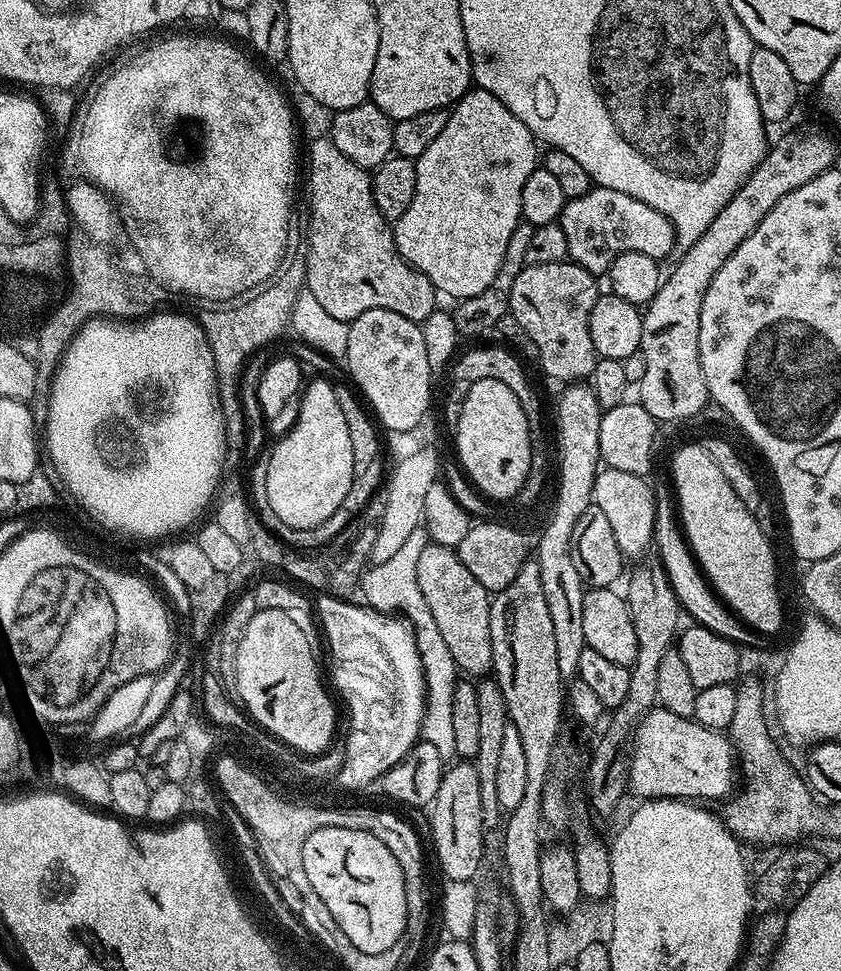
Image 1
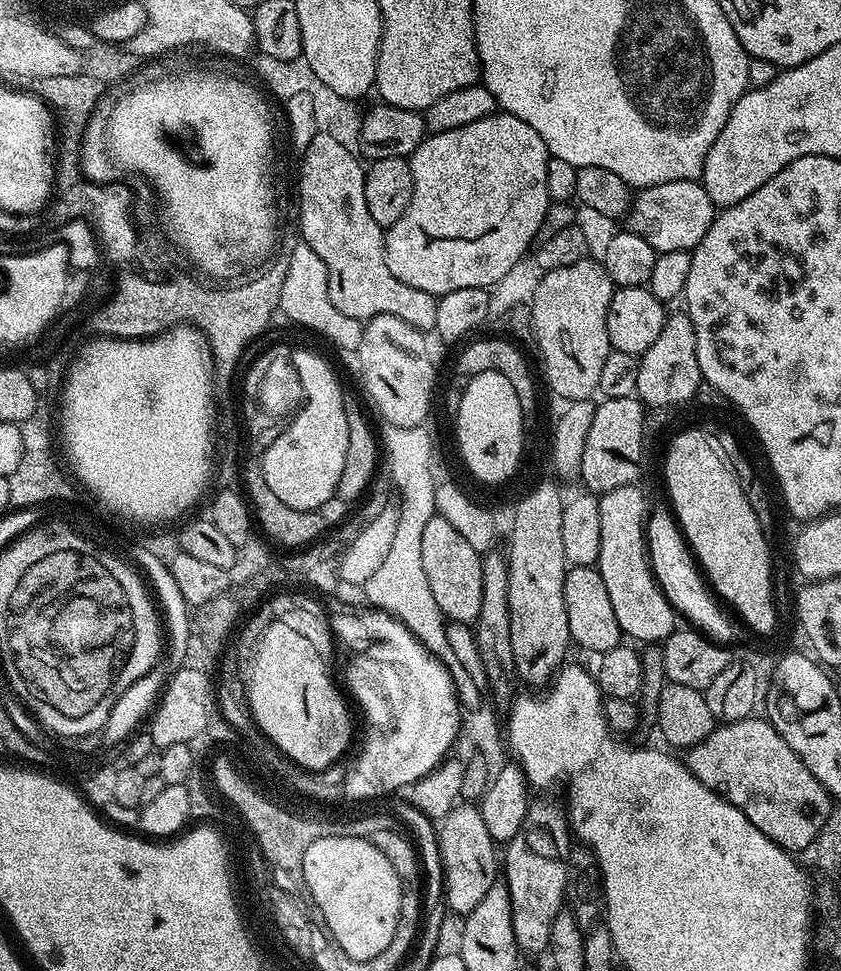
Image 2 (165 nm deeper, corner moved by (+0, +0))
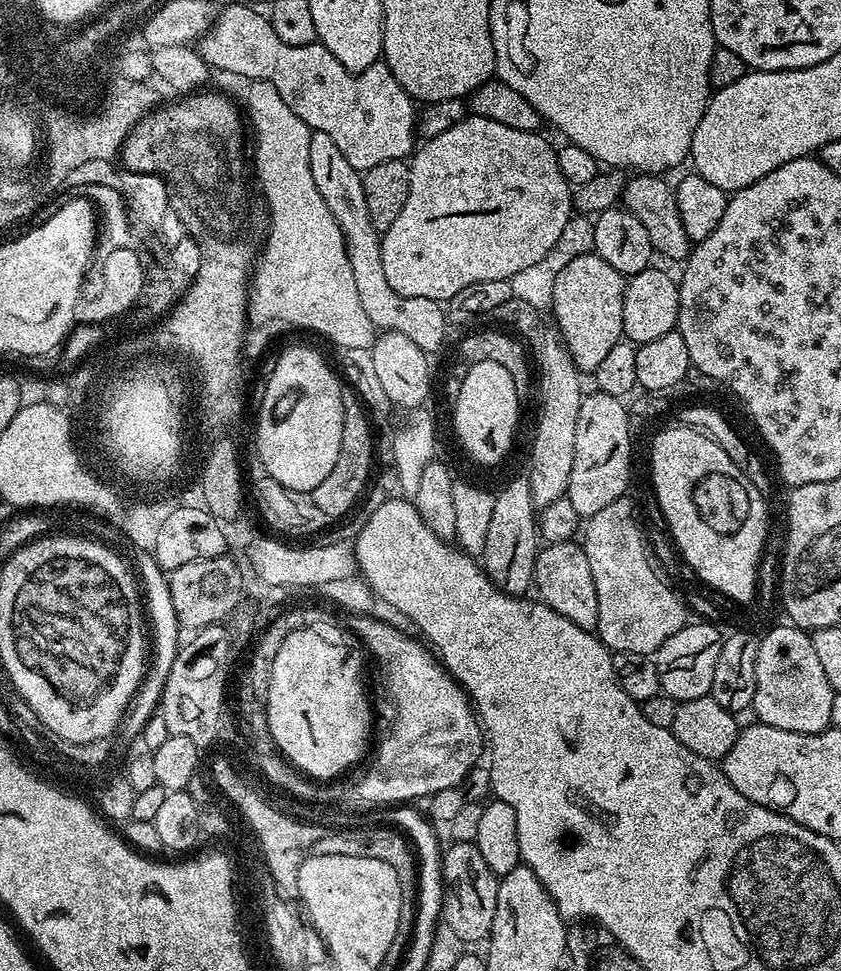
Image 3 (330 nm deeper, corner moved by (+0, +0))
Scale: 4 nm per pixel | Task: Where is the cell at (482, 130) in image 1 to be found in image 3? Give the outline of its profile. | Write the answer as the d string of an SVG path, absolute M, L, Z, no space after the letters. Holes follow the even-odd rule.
M465 115L450 130L445 130L434 138L424 140L413 151L408 164L410 170L410 194L406 194L406 206L398 213L394 226L382 233L380 238L380 253L382 254L382 270L386 270L386 282L394 286L394 290L410 298L430 298L446 302L458 290L466 290L466 286L474 286L474 282L487 280L510 280L514 274L532 266L542 263L550 248L561 237L569 219L574 215L572 206L572 188L562 178L562 170L558 170L558 158L554 144L540 132L527 132L526 130L513 130L511 126L502 126L502 122L494 122L490 118Z

